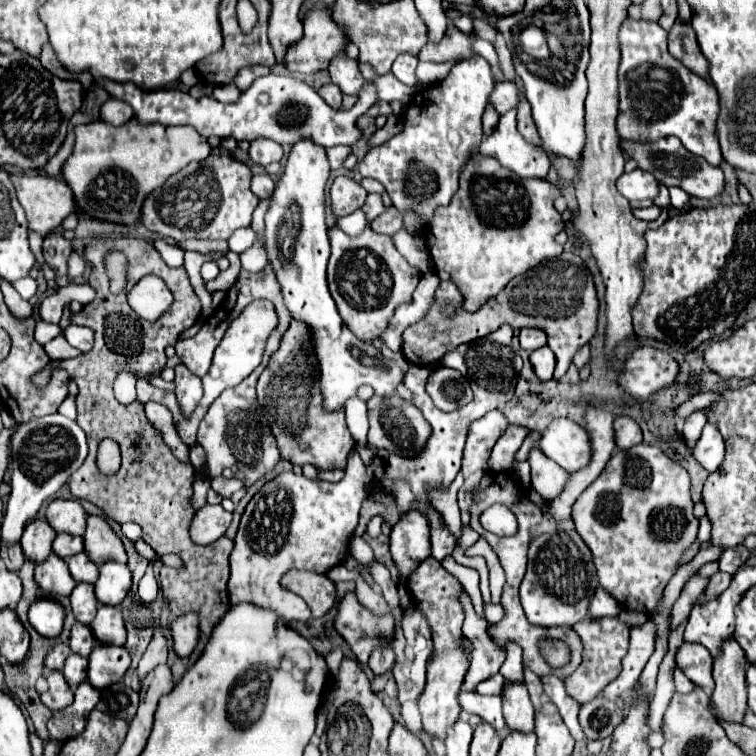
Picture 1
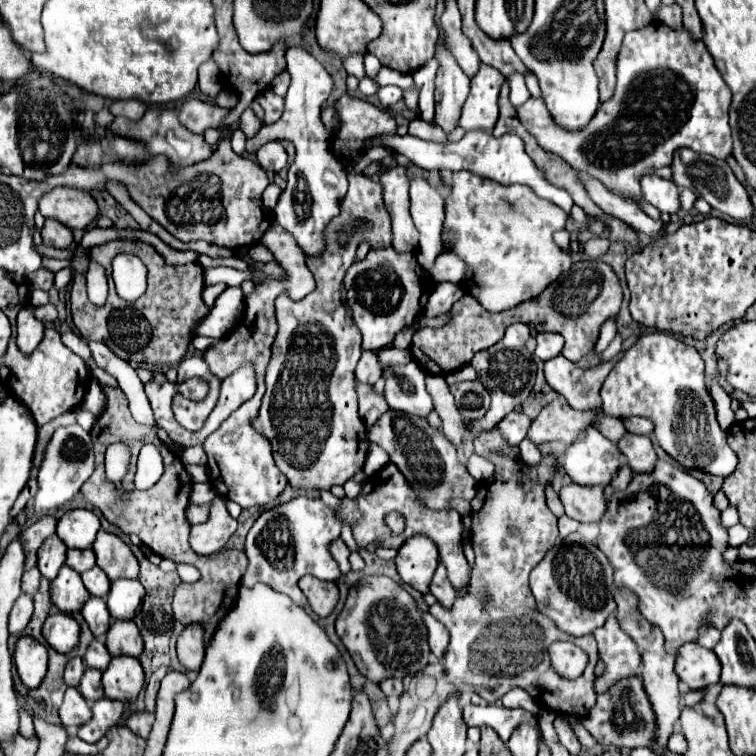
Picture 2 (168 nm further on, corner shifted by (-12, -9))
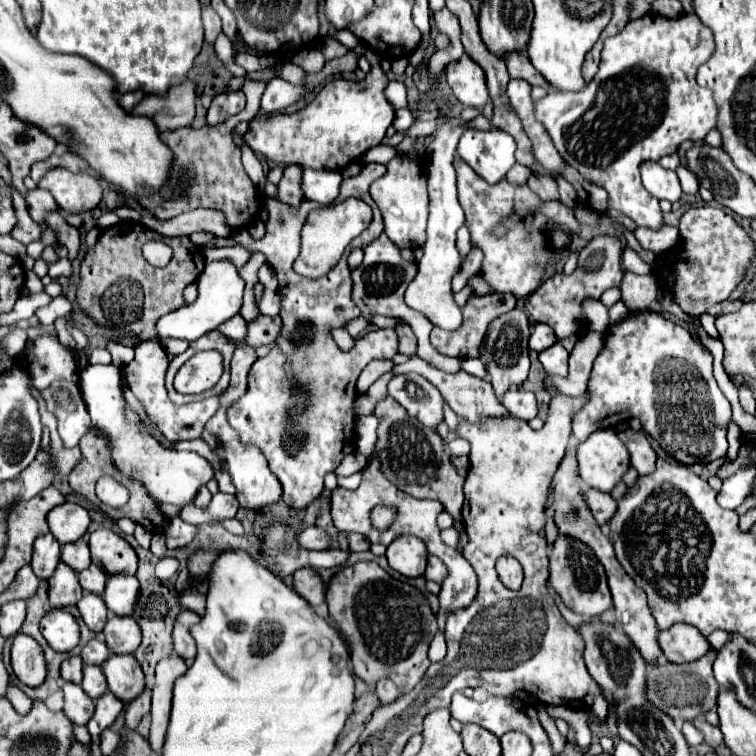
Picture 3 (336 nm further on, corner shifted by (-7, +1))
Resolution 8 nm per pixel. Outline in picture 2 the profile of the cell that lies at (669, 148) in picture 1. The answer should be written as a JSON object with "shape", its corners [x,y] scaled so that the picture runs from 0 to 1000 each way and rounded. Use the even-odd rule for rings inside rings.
{"shape":[[[897,197],[892,202],[889,229],[892,229],[892,239],[899,247],[913,247],[915,253],[921,253],[921,258],[929,261],[929,263],[934,263],[942,271],[942,276],[950,276],[958,284],[963,284],[968,290],[976,290],[976,292],[987,292],[987,290],[997,287],[997,271],[992,266],[992,255],[971,234],[968,224],[963,221],[960,213],[950,213],[942,205],[921,202],[915,197]]]}

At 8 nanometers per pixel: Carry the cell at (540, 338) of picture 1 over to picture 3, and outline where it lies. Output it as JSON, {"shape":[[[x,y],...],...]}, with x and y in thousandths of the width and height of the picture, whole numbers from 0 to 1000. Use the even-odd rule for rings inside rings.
{"shape":[[[710,427],[710,430],[705,433],[702,448],[700,448],[700,459],[713,467],[713,464],[729,459],[731,454],[737,454],[734,438],[731,438],[726,430],[721,430],[721,427]]]}

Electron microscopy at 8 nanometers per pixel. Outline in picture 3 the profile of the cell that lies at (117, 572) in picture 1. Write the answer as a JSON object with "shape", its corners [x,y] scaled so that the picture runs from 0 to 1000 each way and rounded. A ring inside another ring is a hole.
{"shape":[[[144,761],[136,782],[136,795],[142,806],[152,813],[173,813],[179,806],[179,795],[184,787],[184,769],[176,761]]]}

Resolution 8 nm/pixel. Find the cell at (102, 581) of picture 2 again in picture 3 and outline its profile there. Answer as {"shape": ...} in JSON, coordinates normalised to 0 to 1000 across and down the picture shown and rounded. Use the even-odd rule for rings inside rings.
{"shape":[[[118,747],[104,758],[104,771],[118,784],[136,784],[139,769],[142,769],[142,758],[128,747]]]}

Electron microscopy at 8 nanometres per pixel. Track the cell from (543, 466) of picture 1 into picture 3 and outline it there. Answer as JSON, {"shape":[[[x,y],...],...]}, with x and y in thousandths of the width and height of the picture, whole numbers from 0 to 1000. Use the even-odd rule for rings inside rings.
{"shape":[[[771,647],[771,663],[776,665],[776,671],[782,673],[787,689],[792,694],[803,692],[806,684],[813,681],[813,673],[816,673],[816,663],[800,652],[800,649],[792,649],[792,647]]]}

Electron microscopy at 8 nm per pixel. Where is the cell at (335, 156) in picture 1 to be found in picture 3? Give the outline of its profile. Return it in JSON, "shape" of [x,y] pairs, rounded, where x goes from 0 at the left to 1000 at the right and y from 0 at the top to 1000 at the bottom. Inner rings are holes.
{"shape":[[[549,160],[537,175],[538,181],[566,180],[575,175],[575,171],[567,163],[554,163]]]}

